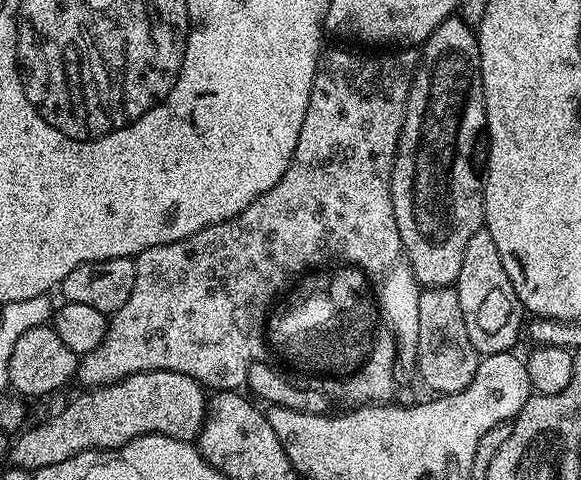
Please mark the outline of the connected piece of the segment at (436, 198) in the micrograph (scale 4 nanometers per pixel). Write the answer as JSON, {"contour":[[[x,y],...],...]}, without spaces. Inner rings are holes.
{"contour":[[[453,17],[442,21],[434,33],[422,44],[422,58],[417,62],[416,70],[412,76],[412,88],[406,101],[406,117],[402,125],[402,133],[396,150],[396,160],[392,170],[392,204],[394,205],[394,221],[398,221],[398,237],[403,254],[406,256],[407,266],[411,267],[414,277],[419,281],[421,288],[451,287],[458,277],[458,269],[462,269],[462,253],[466,253],[466,244],[470,237],[484,227],[484,180],[481,172],[476,172],[472,164],[472,154],[476,151],[476,142],[481,142],[486,131],[484,122],[484,90],[480,80],[480,47],[476,43],[477,32],[468,27],[464,20]]]}

